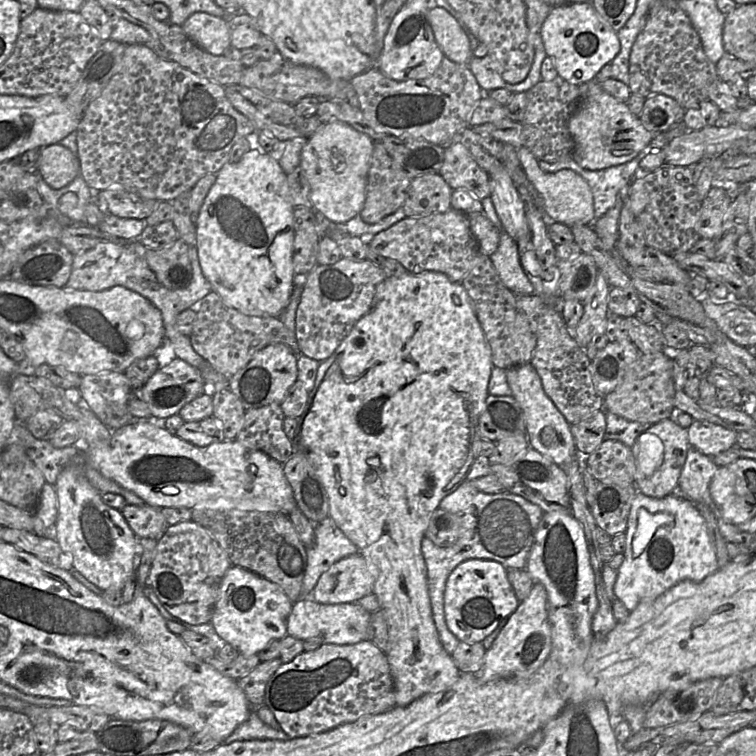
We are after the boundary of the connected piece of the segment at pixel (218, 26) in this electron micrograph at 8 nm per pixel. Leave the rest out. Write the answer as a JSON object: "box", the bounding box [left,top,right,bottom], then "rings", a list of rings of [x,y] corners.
{"box":[183,12,231,56],"rings":[[[205,12],[191,14],[183,23],[186,35],[209,54],[218,56],[231,45],[227,20]]]}

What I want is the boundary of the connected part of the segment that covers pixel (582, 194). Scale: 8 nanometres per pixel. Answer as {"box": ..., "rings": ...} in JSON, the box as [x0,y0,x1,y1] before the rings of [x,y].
{"box":[516,146,595,228],"rings":[[[522,146],[516,152],[529,182],[542,199],[544,213],[552,221],[565,224],[570,228],[578,225],[593,225],[595,218],[592,193],[586,181],[579,174],[569,169],[554,173],[543,172],[539,167],[539,160],[527,147]]]}

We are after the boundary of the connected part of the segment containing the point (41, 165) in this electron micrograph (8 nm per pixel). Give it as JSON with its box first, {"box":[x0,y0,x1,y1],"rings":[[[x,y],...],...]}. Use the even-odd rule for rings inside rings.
{"box":[36,143,80,189],"rings":[[[61,143],[40,149],[36,172],[53,189],[71,183],[80,174],[80,163],[76,154]]]}

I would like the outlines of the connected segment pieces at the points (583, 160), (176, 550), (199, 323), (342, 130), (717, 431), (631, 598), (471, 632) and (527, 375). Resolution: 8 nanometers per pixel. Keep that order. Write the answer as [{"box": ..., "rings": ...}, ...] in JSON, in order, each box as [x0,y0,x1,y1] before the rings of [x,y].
[{"box":[569,80,654,170],"rings":[[[596,80],[575,85],[581,85],[581,98],[570,117],[569,132],[574,141],[571,157],[579,166],[588,170],[605,169],[626,163],[647,148],[654,134],[644,128],[639,118],[629,110],[625,103],[605,92]]]},{"box":[149,521,231,625],"rings":[[[185,521],[169,526],[158,540],[149,585],[169,612],[184,625],[211,622],[223,577],[231,567],[217,540],[202,526]]]},{"box":[189,291,300,376],"rings":[[[215,291],[206,295],[195,307],[197,316],[189,335],[193,349],[215,370],[233,376],[253,356],[270,344],[284,344],[297,356],[300,355],[296,336],[282,323],[279,317],[249,316],[228,307]]]},{"box":[300,121,373,223],"rings":[[[339,121],[323,123],[306,141],[301,150],[300,167],[309,183],[314,210],[334,223],[346,223],[360,214],[365,203],[373,145],[369,135]]]},{"box":[687,420,737,457],"rings":[[[694,420],[687,428],[692,448],[709,457],[736,446],[737,431],[706,420]]]},{"box":[613,492,719,612],"rings":[[[638,492],[631,505],[625,536],[624,560],[617,569],[613,592],[630,612],[641,602],[656,599],[683,580],[699,583],[719,569],[704,518],[695,504],[679,493],[658,499]]]},{"box":[445,559,519,642],"rings":[[[468,559],[451,572],[446,581],[445,622],[460,642],[482,642],[502,619],[517,609],[519,603],[507,578],[507,569],[502,564],[492,560]]]},{"box":[506,362,577,468],"rings":[[[530,362],[512,367],[506,370],[506,378],[512,390],[512,396],[519,403],[524,414],[529,448],[535,449],[561,468],[566,467],[577,454],[571,434],[571,424],[546,394],[535,367]]]}]

